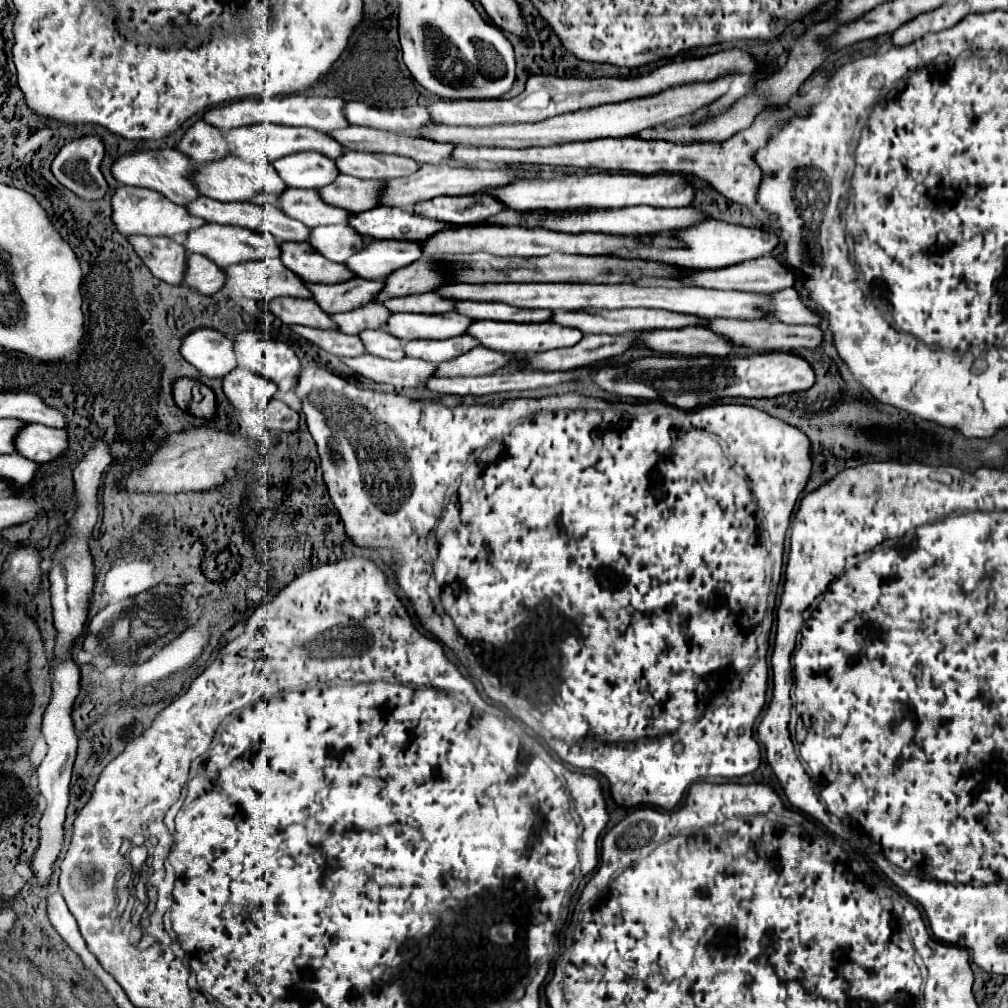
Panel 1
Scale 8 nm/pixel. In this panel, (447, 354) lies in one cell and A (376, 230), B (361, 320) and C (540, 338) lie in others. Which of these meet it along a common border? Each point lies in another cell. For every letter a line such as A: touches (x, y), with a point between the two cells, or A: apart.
A: apart
B: apart
C: touches (475, 338)

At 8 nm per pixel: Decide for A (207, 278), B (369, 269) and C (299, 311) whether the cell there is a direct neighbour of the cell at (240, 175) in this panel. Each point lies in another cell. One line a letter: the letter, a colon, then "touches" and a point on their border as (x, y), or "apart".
A: apart
B: apart
C: apart

